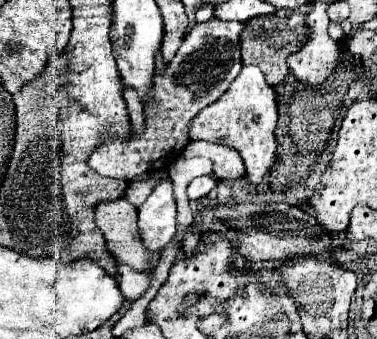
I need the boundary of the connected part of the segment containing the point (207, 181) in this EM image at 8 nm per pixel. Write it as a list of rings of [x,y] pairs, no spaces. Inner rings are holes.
[[[210,175],[208,177],[198,177],[188,185],[188,197],[190,197],[190,201],[200,201],[214,187],[216,187],[216,179],[214,177],[210,177]]]

